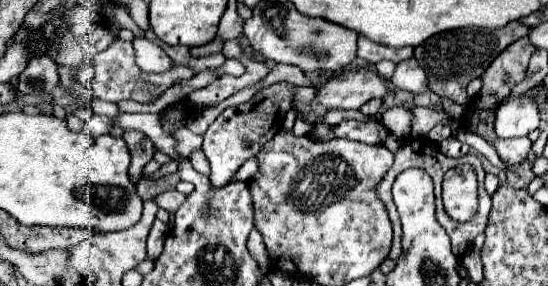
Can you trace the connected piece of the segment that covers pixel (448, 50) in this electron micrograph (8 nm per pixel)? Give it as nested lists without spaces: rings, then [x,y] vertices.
[[[511,21],[511,23],[507,23],[507,27],[501,27],[501,29],[495,29],[495,31],[483,31],[483,29],[445,31],[445,33],[429,37],[425,43],[415,47],[415,59],[425,69],[433,93],[451,95],[451,99],[455,103],[465,105],[467,103],[467,93],[465,93],[467,83],[471,79],[479,77],[491,65],[491,61],[503,49],[507,49],[513,41],[517,41],[521,37],[527,37],[529,31],[531,31],[531,27],[525,27],[519,21]]]

